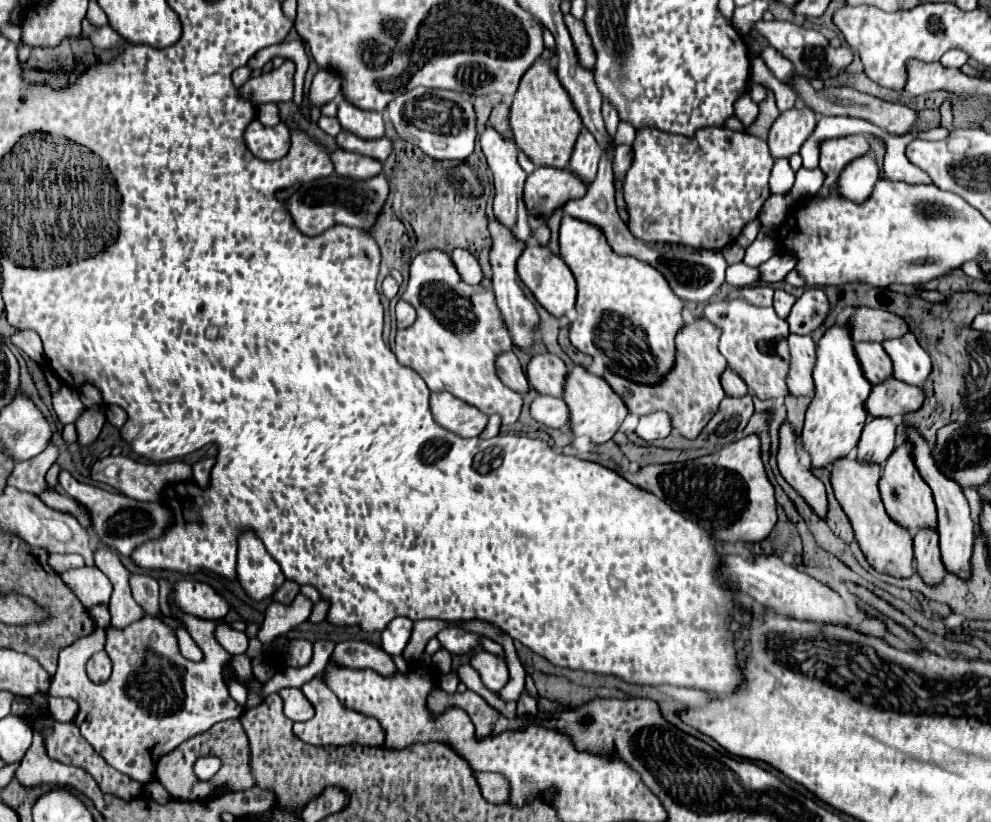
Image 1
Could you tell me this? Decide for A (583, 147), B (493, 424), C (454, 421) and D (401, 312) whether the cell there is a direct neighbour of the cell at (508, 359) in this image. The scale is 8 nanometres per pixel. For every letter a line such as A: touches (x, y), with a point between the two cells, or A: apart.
A: apart
B: apart
C: apart
D: apart

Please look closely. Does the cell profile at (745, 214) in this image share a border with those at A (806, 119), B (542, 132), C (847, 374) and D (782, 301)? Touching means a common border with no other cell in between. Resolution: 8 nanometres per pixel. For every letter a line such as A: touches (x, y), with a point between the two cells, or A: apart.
A: touches (770, 149)
B: apart
C: apart
D: apart

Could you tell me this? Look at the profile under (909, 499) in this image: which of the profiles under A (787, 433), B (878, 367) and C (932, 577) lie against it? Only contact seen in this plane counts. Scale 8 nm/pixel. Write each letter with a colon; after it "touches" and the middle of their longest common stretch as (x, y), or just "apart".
A: apart
B: apart
C: touches (924, 526)

